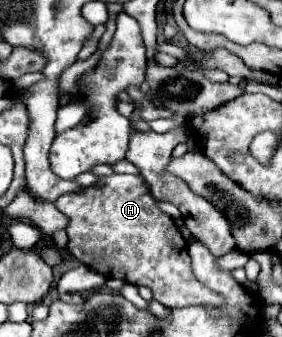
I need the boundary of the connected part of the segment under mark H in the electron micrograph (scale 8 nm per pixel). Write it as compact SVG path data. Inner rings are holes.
M115 173L111 177L101 177L99 187L61 195L55 201L55 207L69 219L69 251L87 267L103 273L103 264L109 266L111 277L149 287L153 297L169 309L221 305L221 297L201 285L191 273L191 259L183 235L175 221L157 207L141 175ZM105 256L109 257L103 260Z

